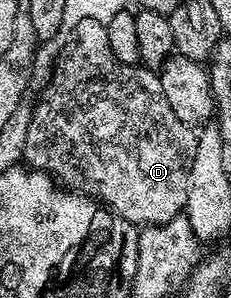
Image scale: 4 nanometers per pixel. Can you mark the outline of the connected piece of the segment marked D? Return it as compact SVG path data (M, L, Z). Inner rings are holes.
M94 17L83 19L68 30L66 37L69 38L64 38L51 79L33 105L24 160L34 169L45 170L62 186L100 201L135 227L176 222L177 213L179 217L185 207L191 159L195 159L194 126L183 123L171 111L167 95L163 95L163 83L154 70L140 63L128 65L115 59L104 21L96 21Z

